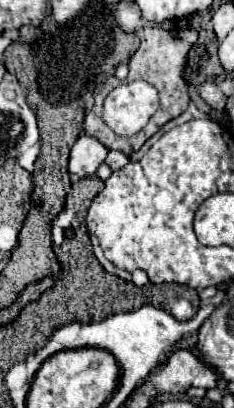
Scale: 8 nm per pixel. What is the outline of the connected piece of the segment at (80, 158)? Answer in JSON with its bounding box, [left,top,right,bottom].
[69,135,107,179]

